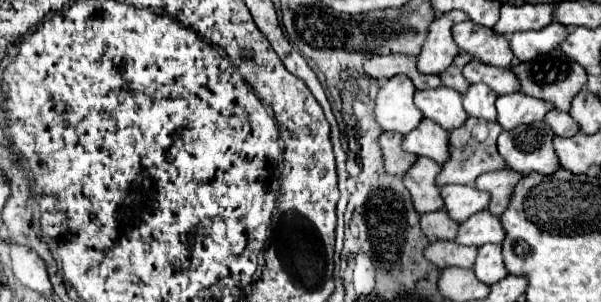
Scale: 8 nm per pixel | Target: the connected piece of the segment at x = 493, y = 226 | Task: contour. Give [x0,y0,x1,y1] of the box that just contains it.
[457,210,503,246]

